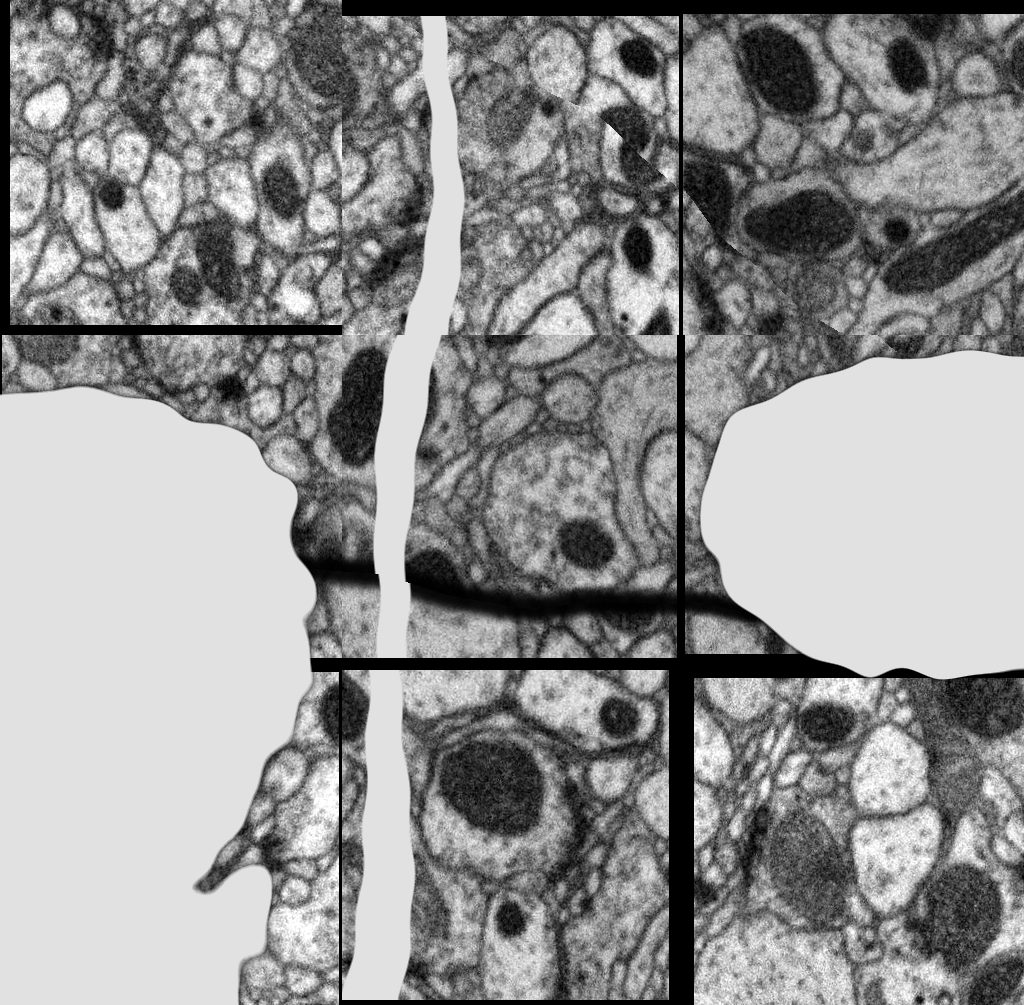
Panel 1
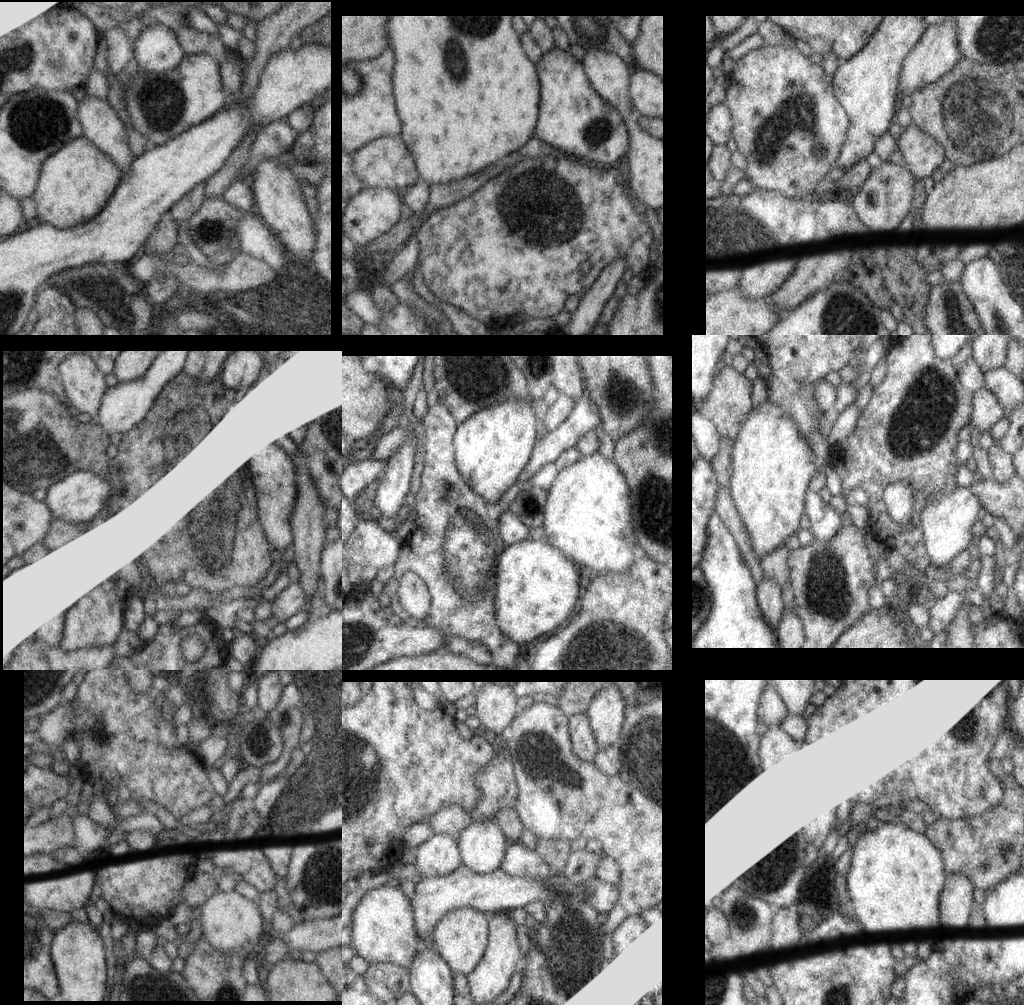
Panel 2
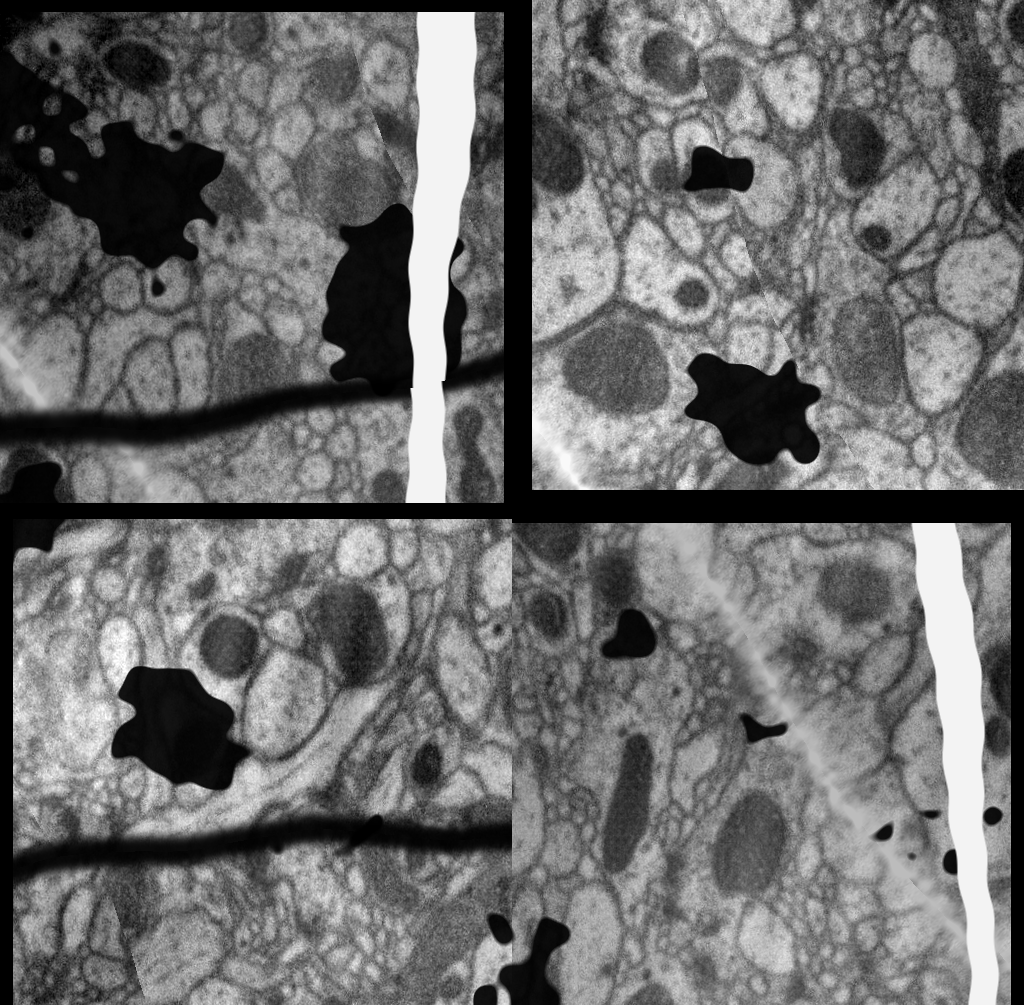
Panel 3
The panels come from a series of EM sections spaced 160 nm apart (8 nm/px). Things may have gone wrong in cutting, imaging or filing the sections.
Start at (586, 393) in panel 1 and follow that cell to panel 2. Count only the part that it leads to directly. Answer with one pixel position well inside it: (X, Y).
(922, 154)

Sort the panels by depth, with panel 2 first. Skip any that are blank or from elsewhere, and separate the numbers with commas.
2, 3, 1

